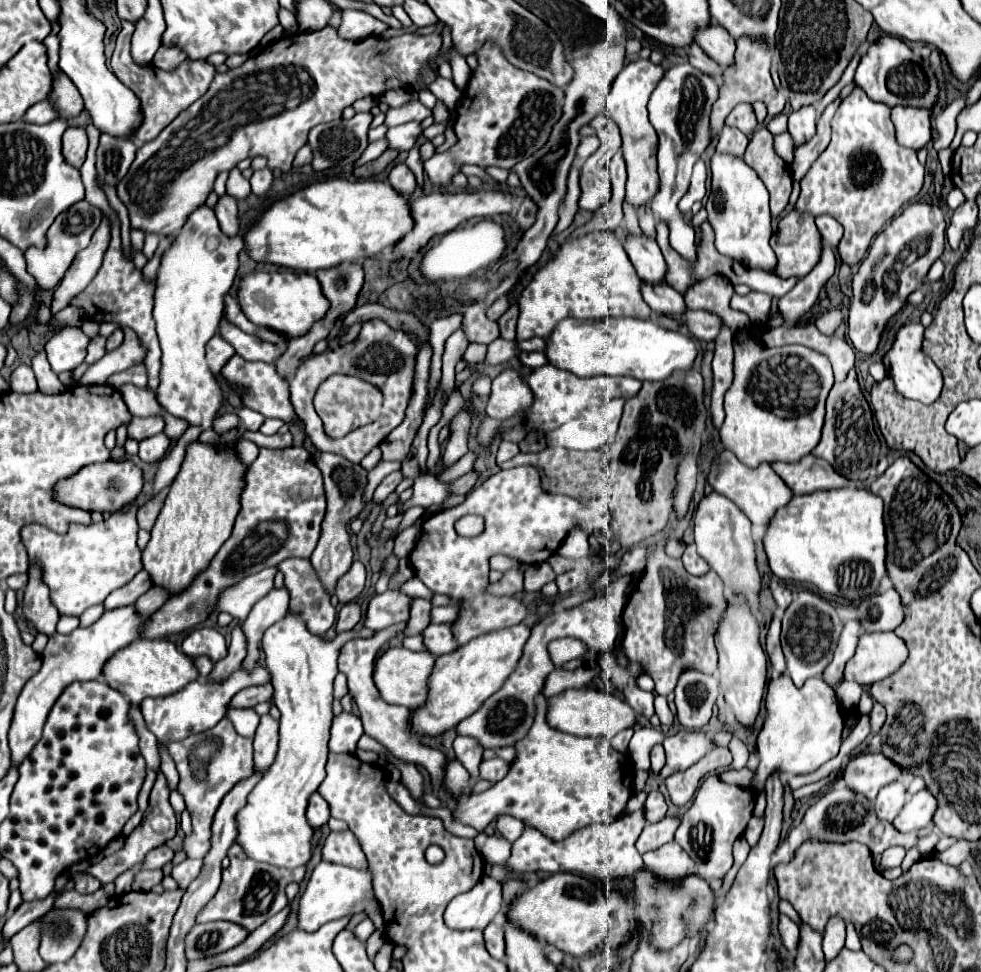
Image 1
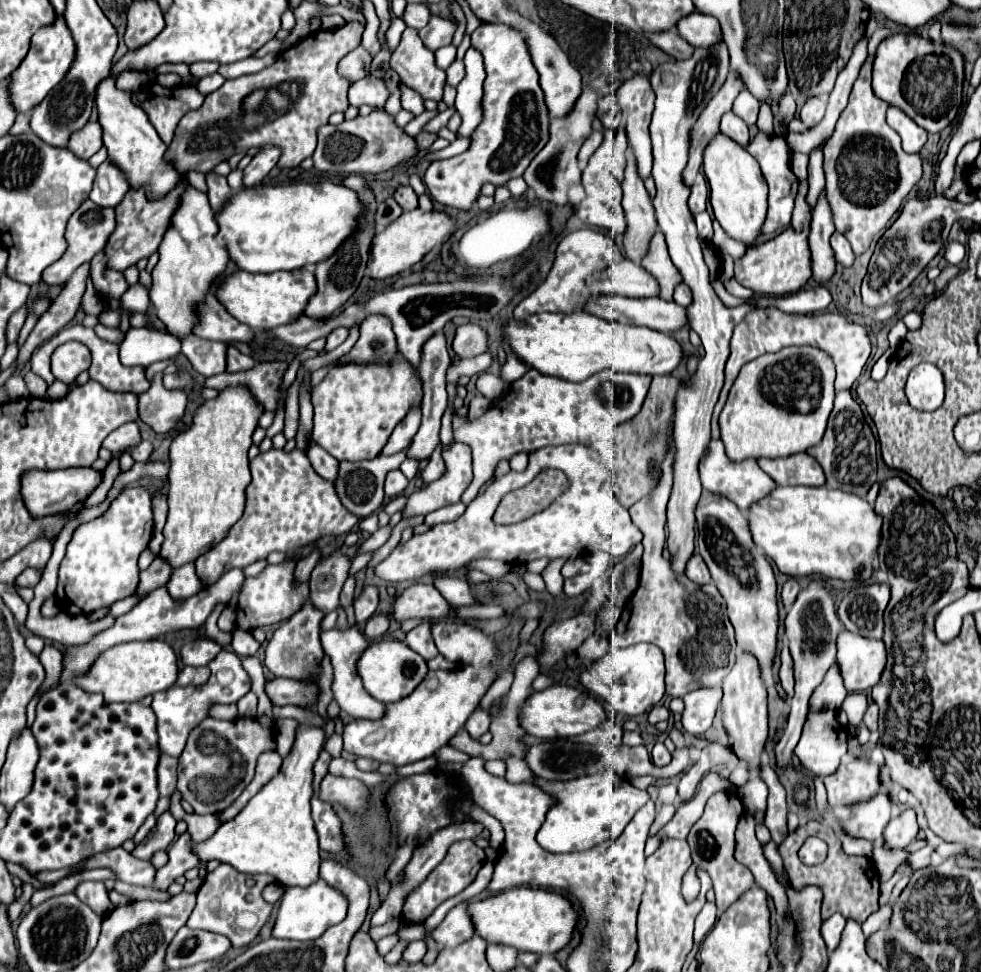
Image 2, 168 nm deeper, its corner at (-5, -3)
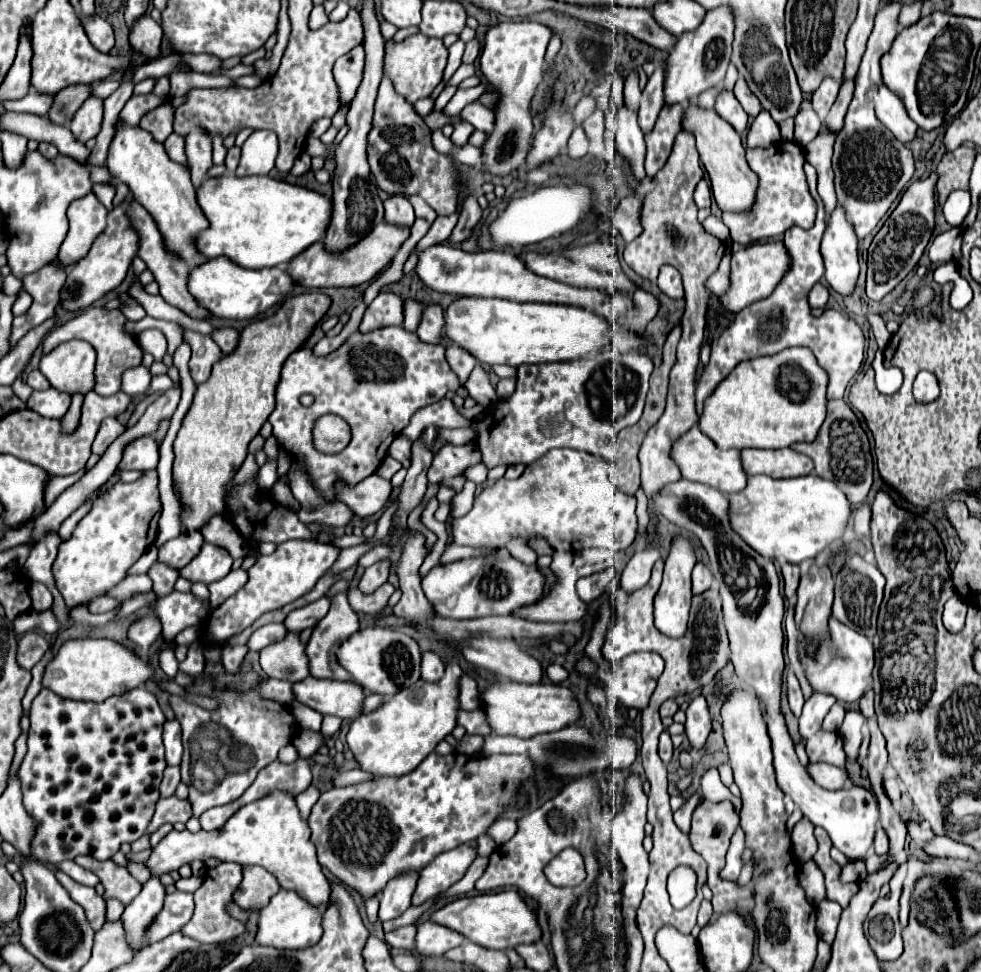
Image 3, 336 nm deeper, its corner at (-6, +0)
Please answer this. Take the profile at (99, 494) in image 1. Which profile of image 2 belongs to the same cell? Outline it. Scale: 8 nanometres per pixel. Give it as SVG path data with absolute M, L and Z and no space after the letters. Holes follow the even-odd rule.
M76 467L76 469L62 469L62 471L26 471L20 479L20 493L22 501L32 515L32 519L40 519L46 515L56 515L68 511L76 501L86 499L102 481L102 473L88 469L88 467Z

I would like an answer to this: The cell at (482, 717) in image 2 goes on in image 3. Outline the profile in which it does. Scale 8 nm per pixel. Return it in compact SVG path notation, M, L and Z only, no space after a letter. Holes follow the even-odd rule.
M463 676L461 678L461 694L459 694L459 700L461 700L461 708L463 710L477 710L479 708L479 690L477 690L477 682L471 678L471 676Z

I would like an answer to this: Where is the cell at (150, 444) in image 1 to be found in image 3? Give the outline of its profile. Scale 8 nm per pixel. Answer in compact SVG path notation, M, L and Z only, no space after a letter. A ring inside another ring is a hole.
M143 436L133 440L125 448L119 468L121 470L153 470L157 468L157 462L159 462L159 452L157 452L155 440L151 436Z

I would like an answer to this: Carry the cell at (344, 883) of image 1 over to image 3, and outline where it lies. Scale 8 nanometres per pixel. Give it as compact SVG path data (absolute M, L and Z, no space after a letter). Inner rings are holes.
M279 890L269 904L261 910L259 916L259 930L257 930L257 942L263 946L273 946L281 950L295 950L295 948L307 948L311 944L317 944L317 940L323 934L321 920L323 920L325 908L317 908L309 904L305 898L297 896L289 890Z

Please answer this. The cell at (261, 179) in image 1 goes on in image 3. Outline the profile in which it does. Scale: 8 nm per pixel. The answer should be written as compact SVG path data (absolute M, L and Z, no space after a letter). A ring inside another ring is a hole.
M255 130L243 144L241 162L235 170L235 176L263 176L269 174L275 166L279 152L279 140L275 132Z

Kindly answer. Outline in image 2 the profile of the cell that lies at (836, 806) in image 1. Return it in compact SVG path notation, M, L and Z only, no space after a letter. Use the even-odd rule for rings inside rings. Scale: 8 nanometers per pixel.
M878 841L874 845L874 867L876 867L876 873L878 874L880 883L886 883L894 875L896 867L906 857L908 857L908 853L904 853L904 851L888 851L884 847L884 843Z

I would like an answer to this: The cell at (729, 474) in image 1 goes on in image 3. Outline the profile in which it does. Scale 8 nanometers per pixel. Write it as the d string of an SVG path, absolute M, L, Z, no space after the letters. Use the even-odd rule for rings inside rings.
M693 426L681 440L677 440L677 444L671 450L671 456L679 464L683 478L707 484L723 494L741 492L741 488L745 488L747 484L747 472L741 468L739 450L719 450L717 444L713 444L713 440L699 430L699 426Z

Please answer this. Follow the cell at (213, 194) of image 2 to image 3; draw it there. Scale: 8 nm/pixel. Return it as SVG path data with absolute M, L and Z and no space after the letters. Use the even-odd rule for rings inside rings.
M195 128L187 138L187 158L191 168L193 186L199 188L207 180L207 170L213 166L211 160L211 136L205 134L201 128Z

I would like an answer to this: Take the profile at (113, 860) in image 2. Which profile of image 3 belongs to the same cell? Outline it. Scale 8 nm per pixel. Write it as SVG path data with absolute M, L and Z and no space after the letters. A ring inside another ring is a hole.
M77 856L75 862L99 876L105 886L105 898L117 898L123 904L129 904L141 892L141 882L137 882L125 866L119 866L113 860L99 862L93 860L93 856Z

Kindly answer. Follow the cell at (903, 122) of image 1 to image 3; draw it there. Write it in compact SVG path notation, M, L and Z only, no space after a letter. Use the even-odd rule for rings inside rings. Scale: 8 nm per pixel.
M883 84L879 86L879 92L875 96L875 112L877 118L893 132L893 136L903 142L903 144L911 144L917 136L917 124L913 124L913 120L909 120L909 114L905 112L905 106L901 104L901 100L897 96L893 96L893 92L889 92Z

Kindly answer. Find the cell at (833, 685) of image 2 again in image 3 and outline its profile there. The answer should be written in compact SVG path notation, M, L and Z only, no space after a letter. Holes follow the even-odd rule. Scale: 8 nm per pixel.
M813 692L811 694L811 698L805 702L803 714L799 718L799 732L801 732L803 740L813 736L821 728L823 718L827 716L827 712L833 704L835 704L833 696L825 694L825 692Z

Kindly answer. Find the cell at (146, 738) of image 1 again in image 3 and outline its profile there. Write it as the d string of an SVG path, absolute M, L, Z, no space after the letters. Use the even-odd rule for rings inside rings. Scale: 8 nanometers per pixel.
M167 766L165 768L165 778L161 782L161 796L173 796L177 786L179 786L179 766Z

